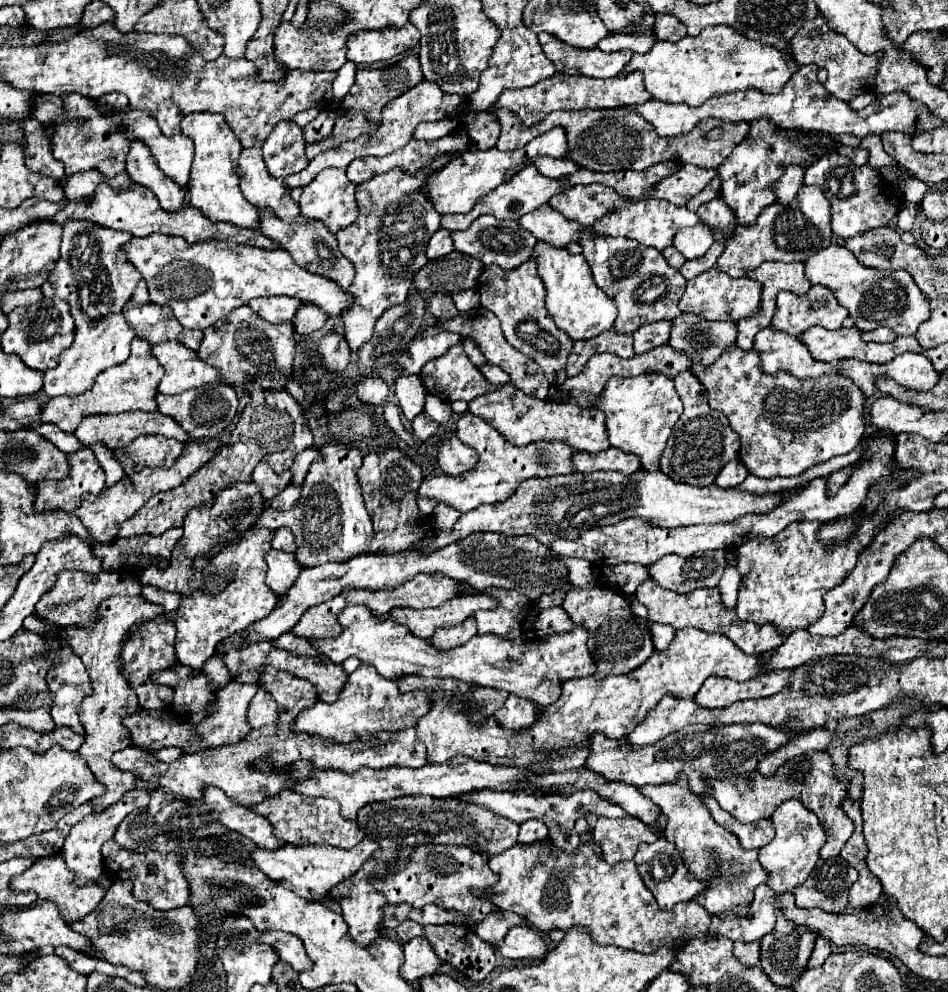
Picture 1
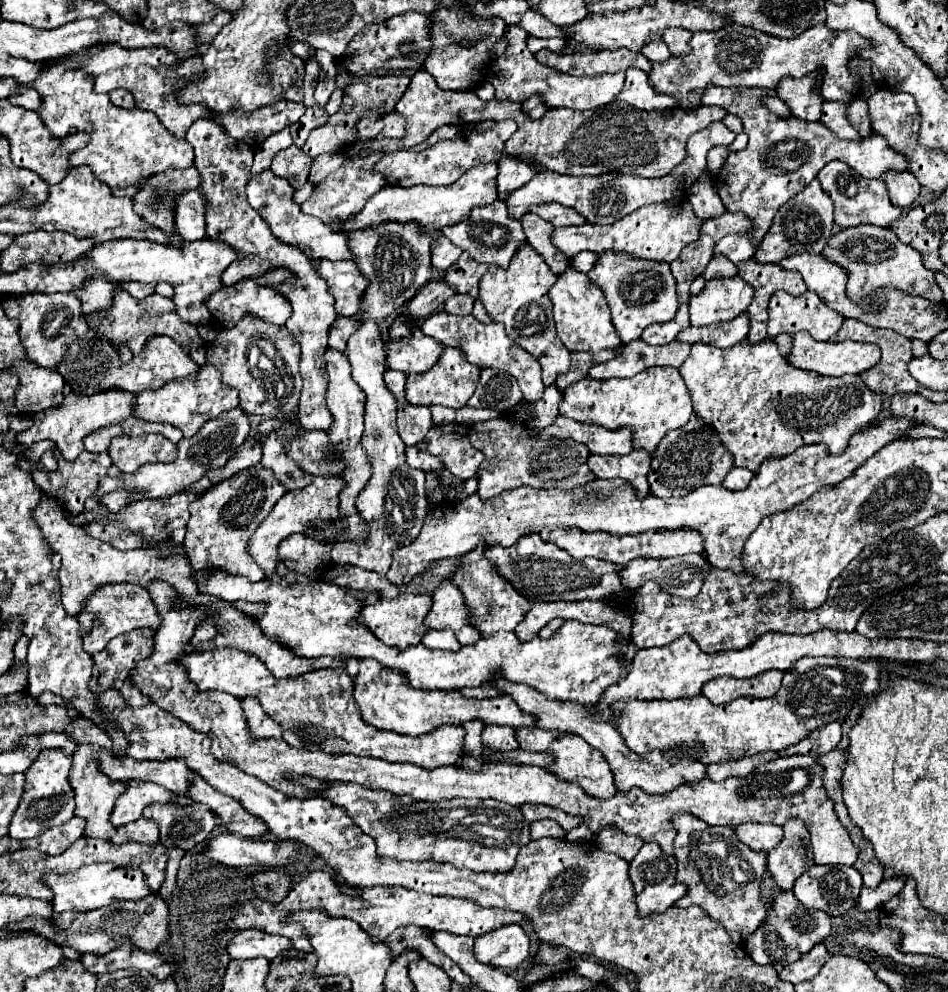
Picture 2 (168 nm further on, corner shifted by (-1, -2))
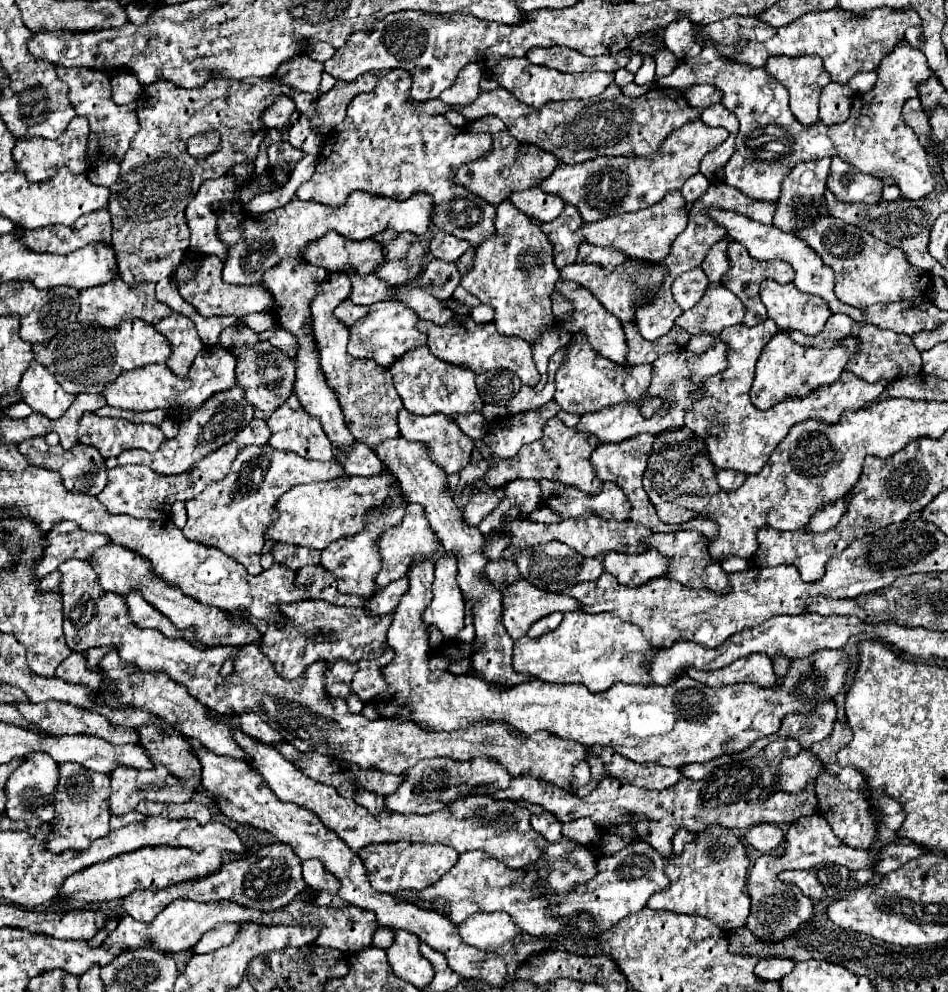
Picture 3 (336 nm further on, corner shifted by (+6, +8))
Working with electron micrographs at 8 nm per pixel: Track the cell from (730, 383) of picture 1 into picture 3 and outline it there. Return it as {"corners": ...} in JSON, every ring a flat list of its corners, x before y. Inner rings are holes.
{"corners":[[766,319,757,326,729,326,721,334,697,334,691,336,685,350,689,354,703,354,717,340,727,344,727,368,711,378,705,378,697,388,691,390,693,406,685,414,685,426,701,436,707,444,713,464,721,468,733,468,745,474,755,474,775,450,776,446,787,436,787,432,805,420,821,420,835,424,845,410,861,410,871,404,883,390,885,382,869,384,857,378,852,372,844,370,837,382,824,385,803,398,785,398,775,404,771,410,759,410,749,398,751,382,755,380,755,362,763,346,777,333,778,327,771,319]]}

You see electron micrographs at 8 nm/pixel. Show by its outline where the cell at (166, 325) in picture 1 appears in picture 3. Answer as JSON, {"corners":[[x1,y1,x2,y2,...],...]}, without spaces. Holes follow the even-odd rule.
{"corners":[[115,272,115,278,103,286,93,286,81,292,81,310,77,314,79,322,97,322,105,328,117,328,121,322,125,322,127,318,139,318,145,320,149,324,155,324,163,318,167,318,173,310,159,302,155,296,155,284,135,284,135,286,127,286,119,272]]}

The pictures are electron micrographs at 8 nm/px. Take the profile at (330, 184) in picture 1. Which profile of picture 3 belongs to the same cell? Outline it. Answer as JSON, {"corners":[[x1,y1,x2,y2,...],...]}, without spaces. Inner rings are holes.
{"corners":[[389,70,379,78,379,86,373,92,359,94,351,100,347,108,345,120,335,126,323,142,321,154,317,158,317,166,313,176,303,182,297,190,299,200,315,200,331,206,339,206,353,190,367,190,377,196,387,196,395,200,405,200,407,192,427,192,433,196,435,214,433,224,439,230,447,230,449,234,471,242,471,246,479,246,491,234,495,234,495,206,483,202,483,198,473,196,463,186,457,186,451,180,451,164,465,164,489,152,491,136,489,134,467,134,465,128,451,126,443,114,413,114,413,106,407,104,407,90,411,86,411,76,407,70]]}

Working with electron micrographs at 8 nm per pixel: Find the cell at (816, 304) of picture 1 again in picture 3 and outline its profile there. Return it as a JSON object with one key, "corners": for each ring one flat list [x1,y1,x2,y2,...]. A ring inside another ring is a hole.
{"corners":[[763,280,761,300,767,308,767,318,771,318,781,330,819,334,831,316,831,310,823,298,803,294,793,282,779,284,775,280]]}

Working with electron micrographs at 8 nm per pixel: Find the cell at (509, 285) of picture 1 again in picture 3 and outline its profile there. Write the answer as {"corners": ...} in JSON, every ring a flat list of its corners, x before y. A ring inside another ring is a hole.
{"corners":[[507,198,497,206,495,230,497,232,491,238,475,248,473,270,461,278,461,286,483,304,493,306,493,322,501,334,519,336,533,344,557,322,551,310,551,294,559,278,559,270,553,264,553,248,529,218,521,210,515,210]]}

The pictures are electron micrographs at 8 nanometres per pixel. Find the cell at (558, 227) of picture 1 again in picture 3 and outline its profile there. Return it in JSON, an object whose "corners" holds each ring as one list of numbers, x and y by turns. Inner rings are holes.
{"corners":[[673,190,655,206,649,206,645,210,637,210,631,214,619,214,619,216,603,218,599,222,585,224,579,232,585,236,585,242,589,242,593,246,611,246,631,258,661,262,667,258,673,240,685,230,687,214,689,214,687,202,683,202,683,196,679,190]]}

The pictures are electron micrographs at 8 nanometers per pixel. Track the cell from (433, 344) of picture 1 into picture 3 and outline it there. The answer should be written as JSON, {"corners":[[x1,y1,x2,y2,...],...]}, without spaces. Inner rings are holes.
{"corners":[[399,300,377,302,369,308,369,314,351,326,351,340,349,340,349,354,353,358,373,358,379,366,389,368,395,360,399,360,405,352,415,350,427,342,427,334,417,330,417,314,403,306]]}

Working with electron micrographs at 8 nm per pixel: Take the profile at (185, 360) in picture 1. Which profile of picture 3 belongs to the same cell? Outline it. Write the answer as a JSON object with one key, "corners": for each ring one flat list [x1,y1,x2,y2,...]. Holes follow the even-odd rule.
{"corners":[[125,320,117,330,107,330,99,324,75,322,75,326,67,326,67,330,61,330,47,346,43,344,33,346,33,354,37,362,41,362,43,366,47,366,47,370,51,370,51,374,57,378,63,390,71,394,81,394,81,392,93,394,93,392,103,392,103,388,123,372,137,370,155,362,165,364,171,356,171,344,167,342,167,338,163,338,163,334,159,334,159,330,155,330,153,324,139,322,139,320]]}

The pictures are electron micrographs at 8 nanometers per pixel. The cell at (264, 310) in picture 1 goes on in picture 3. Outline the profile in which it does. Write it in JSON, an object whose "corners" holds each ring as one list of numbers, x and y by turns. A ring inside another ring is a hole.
{"corners":[[207,256,201,266,197,268,195,276,187,282,179,284,181,296,193,304,203,316,235,316,243,318,253,312,265,312,273,306,273,296,263,286,239,286,239,284,225,284,221,280,221,260,217,256]]}

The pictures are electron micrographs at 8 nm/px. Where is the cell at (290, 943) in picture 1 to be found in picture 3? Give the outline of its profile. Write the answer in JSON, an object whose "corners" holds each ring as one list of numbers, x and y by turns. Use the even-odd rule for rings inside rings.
{"corners":[[219,924,215,928,211,928,209,932,205,932,201,936,201,940,193,946,193,952,197,954,203,954,203,952,215,952,223,946,229,946,235,938,235,934,239,932,239,926,241,924]]}

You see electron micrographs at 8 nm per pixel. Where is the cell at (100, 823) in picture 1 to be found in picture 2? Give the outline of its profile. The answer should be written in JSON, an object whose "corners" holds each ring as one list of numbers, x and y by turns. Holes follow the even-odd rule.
{"corners":[[132,780,126,784,126,792,118,798,110,820,114,826,134,822,142,816,142,810,154,802,170,804,178,802,178,796,174,796,174,792,166,792,166,788,158,788,156,784]]}

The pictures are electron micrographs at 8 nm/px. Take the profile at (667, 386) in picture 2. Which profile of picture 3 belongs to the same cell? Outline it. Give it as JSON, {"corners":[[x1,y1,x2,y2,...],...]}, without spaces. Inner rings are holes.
{"corners":[[575,334,571,348,567,350,567,360,563,366,557,370,557,380,555,380,555,402,569,414,585,414,585,412,597,412,605,406,613,404,635,404,639,406,643,416,655,414,659,406,665,402,661,398,653,398,649,394,649,384,653,378,653,366,643,364,643,366,615,366,615,362,599,356,591,344,581,336]]}

